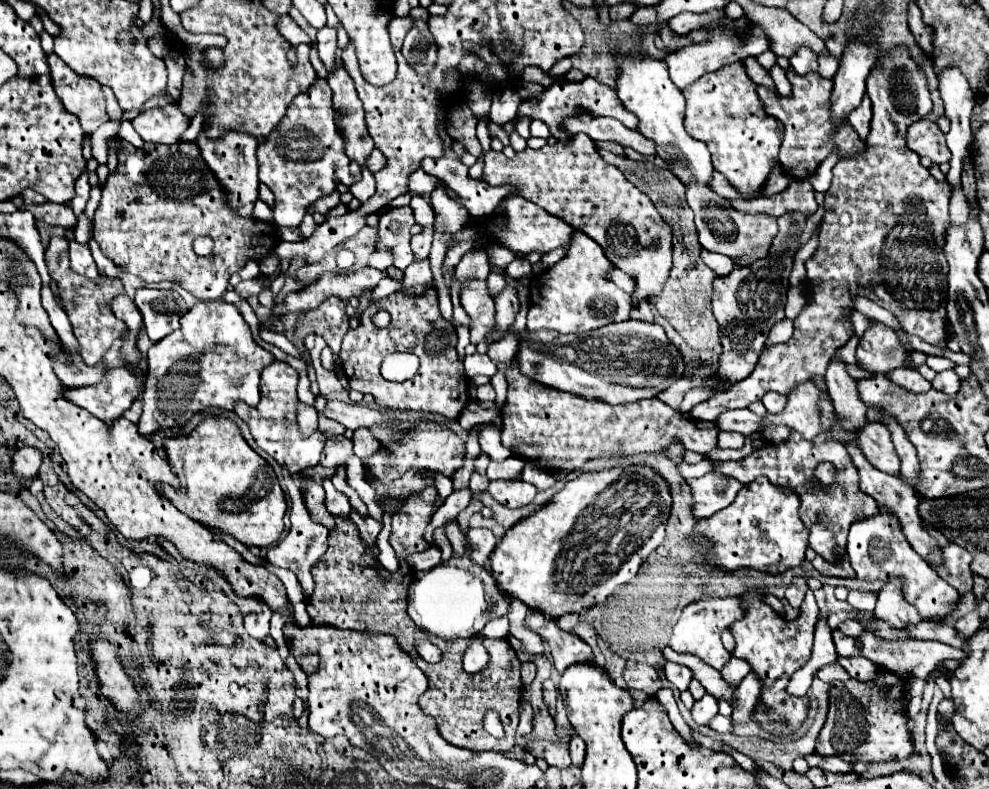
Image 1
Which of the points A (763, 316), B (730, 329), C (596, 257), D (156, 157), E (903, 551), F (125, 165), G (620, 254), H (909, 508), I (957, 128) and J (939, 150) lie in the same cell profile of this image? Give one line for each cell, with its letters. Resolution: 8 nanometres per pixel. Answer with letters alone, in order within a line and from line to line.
A B
C
D F
E
G
H
I
J

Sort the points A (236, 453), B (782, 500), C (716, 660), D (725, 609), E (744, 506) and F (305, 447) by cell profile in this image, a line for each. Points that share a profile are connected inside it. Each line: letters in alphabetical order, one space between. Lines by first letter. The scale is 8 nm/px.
A
B E
C D
F

